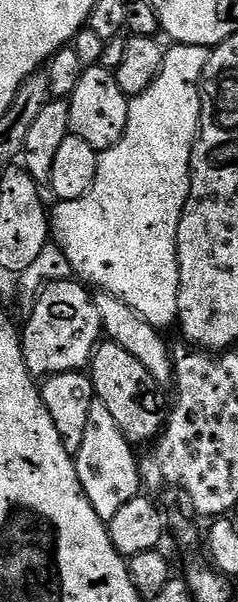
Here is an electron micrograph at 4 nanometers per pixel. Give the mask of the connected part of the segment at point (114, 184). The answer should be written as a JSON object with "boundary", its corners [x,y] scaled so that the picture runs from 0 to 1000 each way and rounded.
{"boundary":[[[735,71],[714,78],[723,81],[706,80],[689,86],[685,103],[668,111],[664,121],[634,130],[630,138],[584,156],[546,163],[542,201],[517,219],[517,228],[475,244],[437,248],[416,254],[408,287],[374,314],[332,331],[248,334],[235,339],[231,360],[223,354],[227,392],[235,387],[265,399],[265,414],[282,419],[282,434],[336,453],[328,458],[370,475],[416,473],[399,477],[412,477],[429,485],[454,487],[458,490],[492,490],[492,497],[542,503],[542,510],[559,510],[559,517],[576,517],[626,538],[655,543],[689,543],[685,540],[710,538],[714,533],[723,538],[727,533],[727,477],[752,472],[744,377],[761,370],[769,346],[803,322],[803,243],[819,239],[819,226],[836,223],[836,199],[845,198],[845,184],[853,183],[845,136],[878,86],[874,76],[861,75],[761,75]]]}

